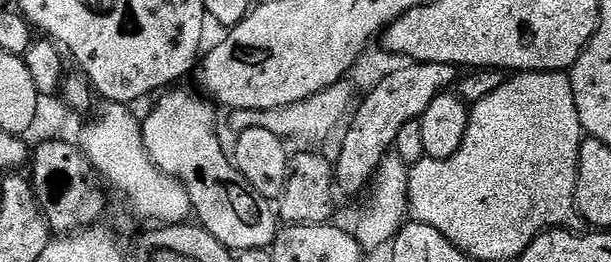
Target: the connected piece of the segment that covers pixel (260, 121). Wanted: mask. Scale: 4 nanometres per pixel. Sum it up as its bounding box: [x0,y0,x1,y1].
[225,79,356,141]

